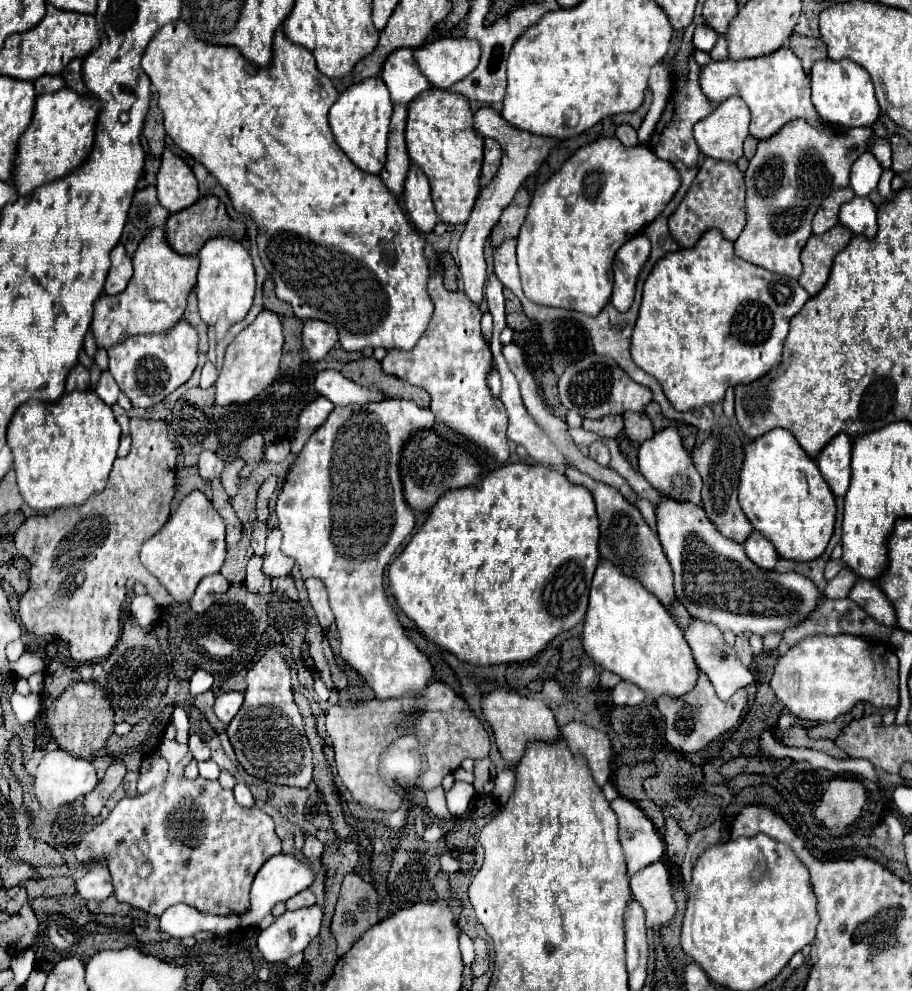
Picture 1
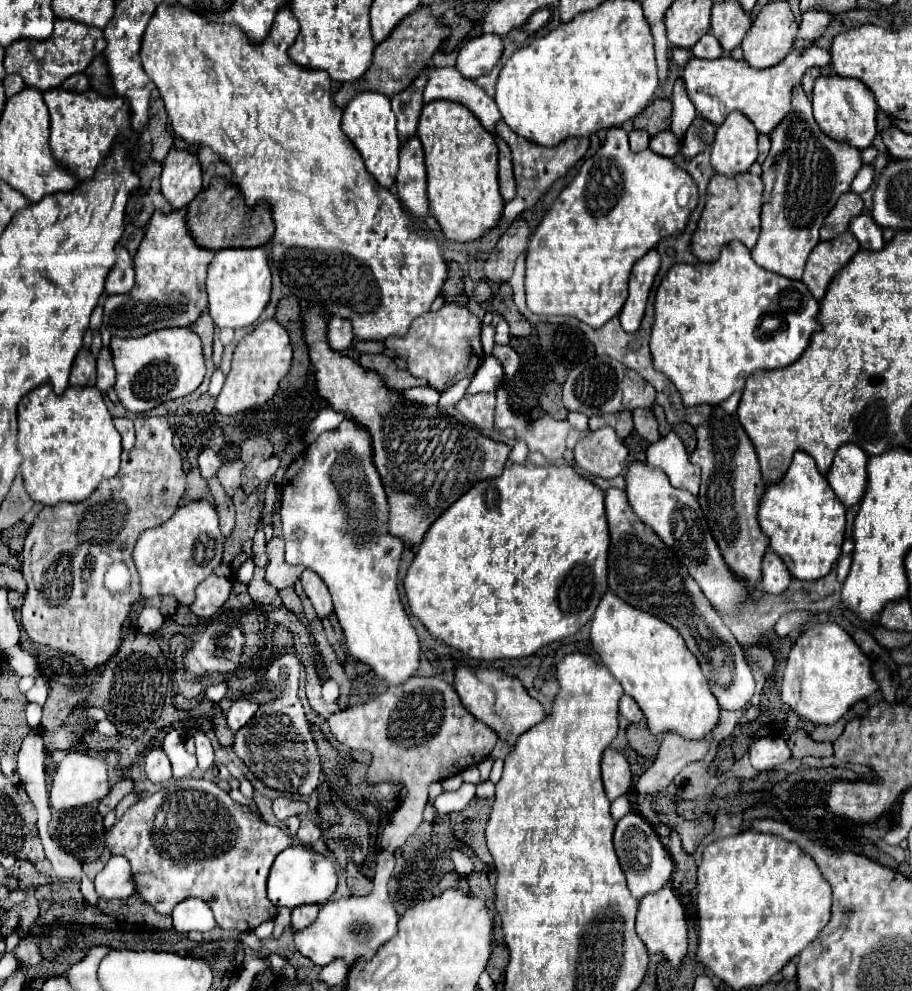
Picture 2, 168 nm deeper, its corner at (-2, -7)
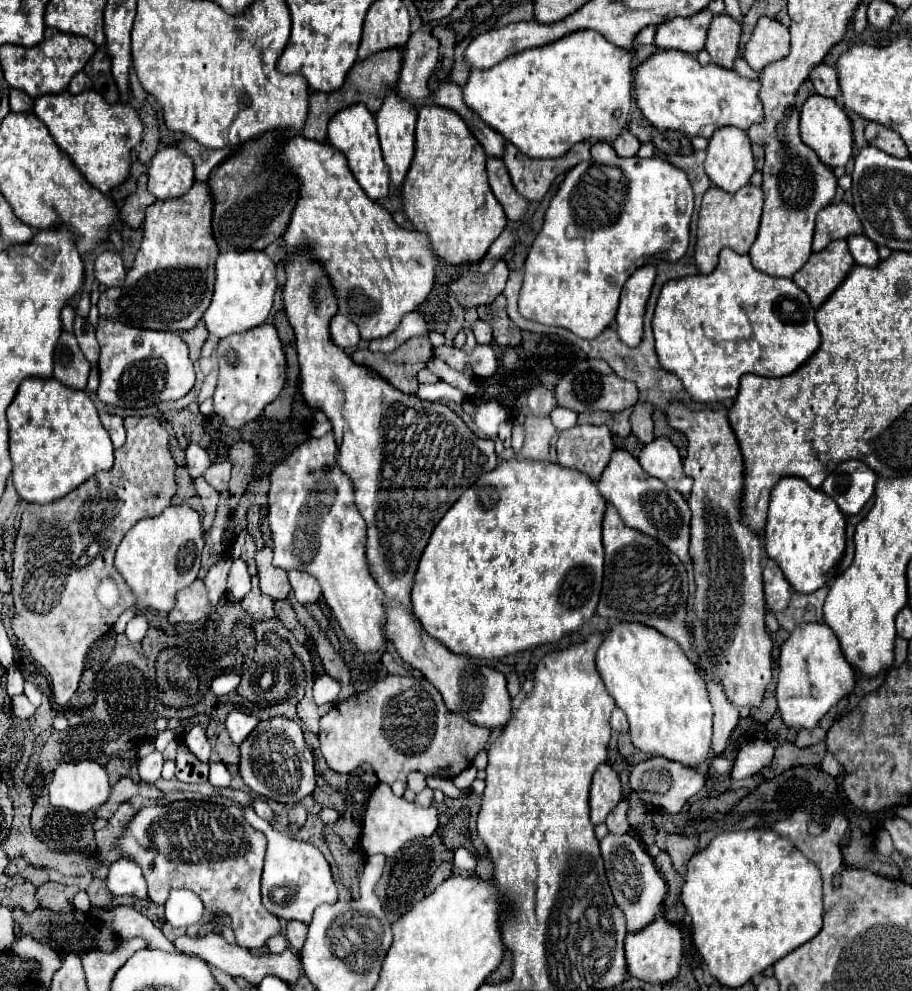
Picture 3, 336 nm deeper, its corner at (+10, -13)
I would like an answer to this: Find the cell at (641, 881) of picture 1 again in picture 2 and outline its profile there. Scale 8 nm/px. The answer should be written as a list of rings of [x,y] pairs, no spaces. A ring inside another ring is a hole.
[[[669,883],[661,891],[647,895],[639,903],[639,911],[637,911],[637,935],[645,943],[649,955],[659,953],[673,967],[681,967],[681,961],[687,955],[687,941],[689,941],[689,937],[687,937],[687,921],[685,921],[683,905],[681,905],[679,897],[675,895],[675,891],[673,891],[673,887]]]

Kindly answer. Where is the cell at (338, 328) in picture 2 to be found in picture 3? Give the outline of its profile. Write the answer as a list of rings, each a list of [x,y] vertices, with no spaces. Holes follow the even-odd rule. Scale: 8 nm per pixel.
[[[339,313],[331,319],[329,329],[331,329],[331,341],[333,341],[335,345],[339,345],[341,349],[345,349],[345,347],[355,347],[355,345],[361,341],[357,327],[355,327],[347,317],[343,317],[343,315],[339,315]]]

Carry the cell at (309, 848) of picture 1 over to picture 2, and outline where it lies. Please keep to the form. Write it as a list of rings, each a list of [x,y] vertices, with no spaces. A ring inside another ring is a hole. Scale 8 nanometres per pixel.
[[[301,819],[301,827],[299,827],[299,831],[297,831],[297,837],[299,837],[299,841],[301,843],[305,843],[305,845],[313,845],[319,837],[321,837],[321,829],[317,827],[317,823],[313,823],[311,819]]]

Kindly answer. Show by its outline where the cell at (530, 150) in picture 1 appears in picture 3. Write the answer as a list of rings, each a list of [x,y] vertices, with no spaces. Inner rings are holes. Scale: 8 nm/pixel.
[[[507,141],[503,163],[509,171],[509,177],[517,193],[521,193],[527,201],[541,201],[543,195],[549,191],[549,185],[557,179],[557,175],[585,161],[589,157],[589,149],[591,149],[589,141],[581,141],[573,145],[563,157],[533,159],[533,157],[519,153],[519,149],[515,149],[515,145]]]

